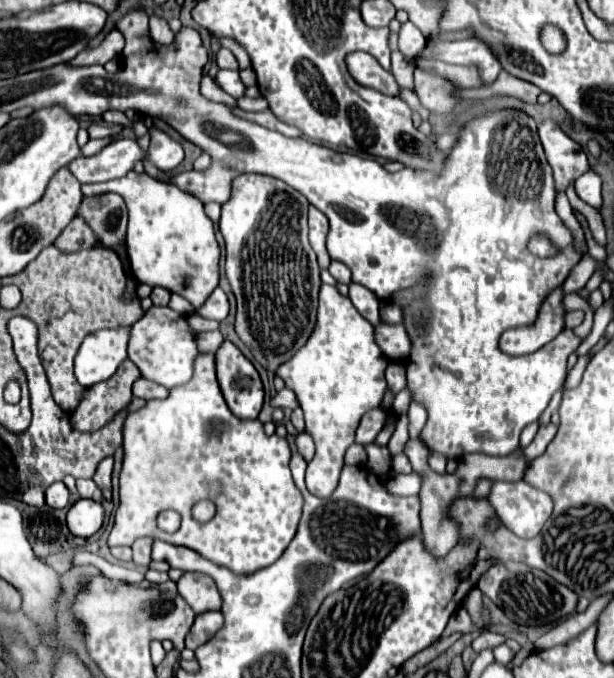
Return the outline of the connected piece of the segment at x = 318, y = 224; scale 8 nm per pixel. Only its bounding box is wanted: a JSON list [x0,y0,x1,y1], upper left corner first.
[309,206,331,268]

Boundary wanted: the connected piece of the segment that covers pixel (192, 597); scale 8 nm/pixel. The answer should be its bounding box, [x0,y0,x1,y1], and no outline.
[177,572,221,614]

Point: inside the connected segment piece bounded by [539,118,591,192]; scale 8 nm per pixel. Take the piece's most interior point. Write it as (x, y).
(565, 156)

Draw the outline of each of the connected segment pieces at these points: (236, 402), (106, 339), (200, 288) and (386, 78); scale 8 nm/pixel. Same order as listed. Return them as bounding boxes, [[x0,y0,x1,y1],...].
[[215,340,263,418],[75,328,129,386],[83,172,219,308],[345,52,401,96]]

